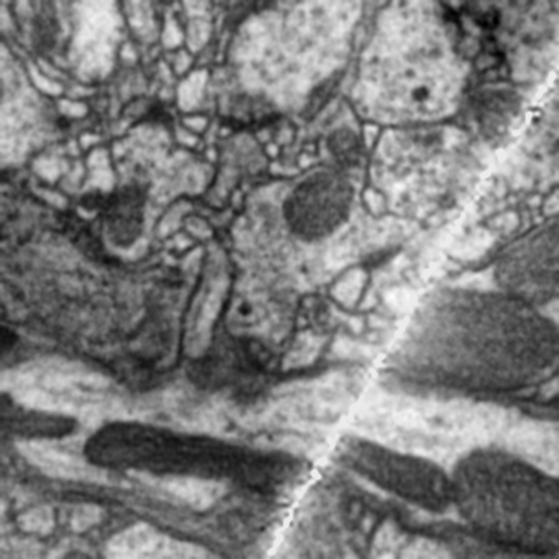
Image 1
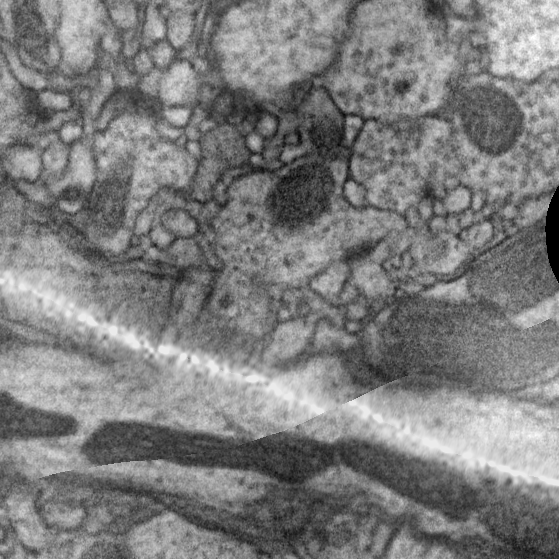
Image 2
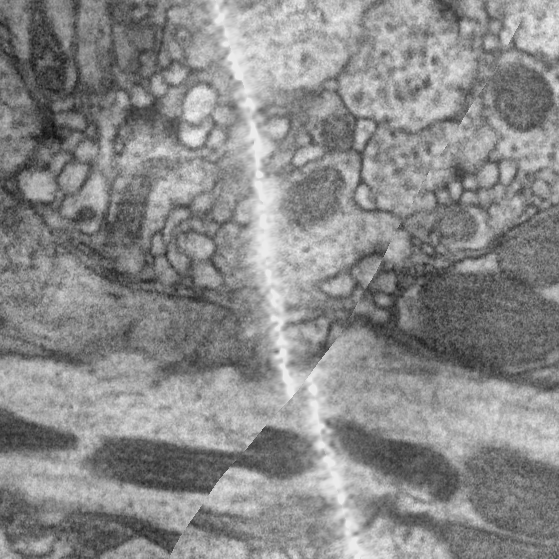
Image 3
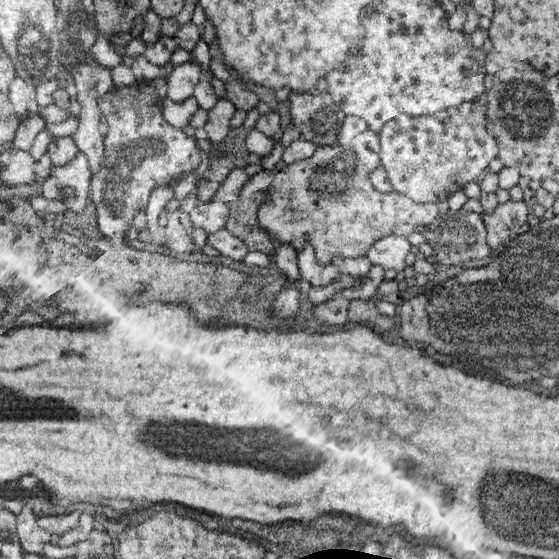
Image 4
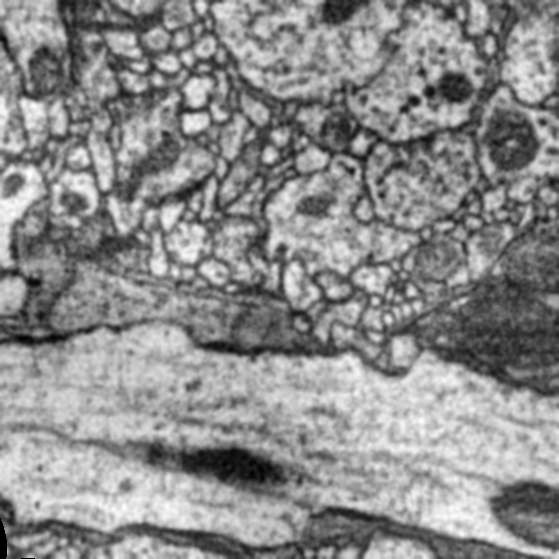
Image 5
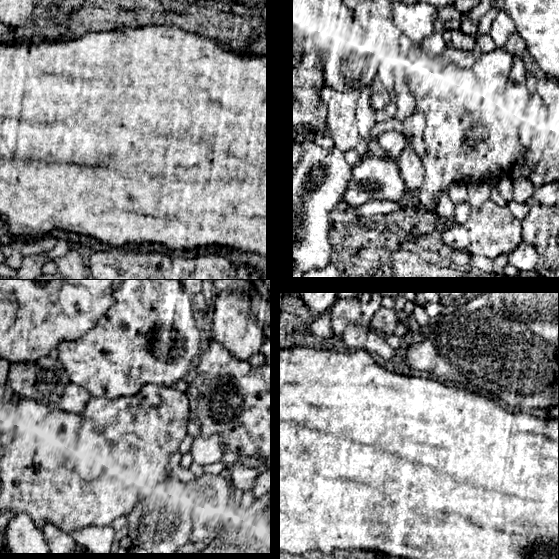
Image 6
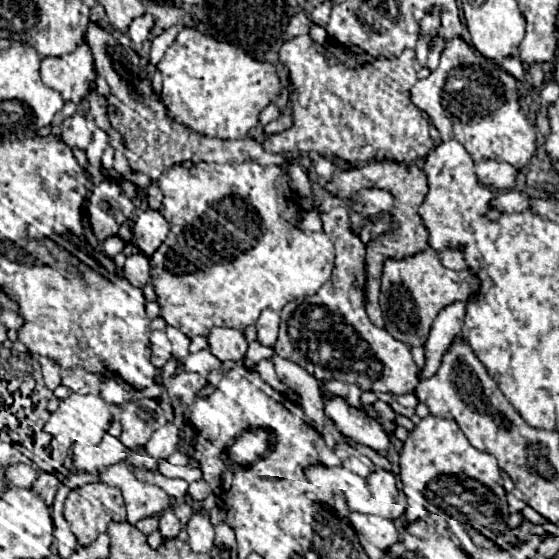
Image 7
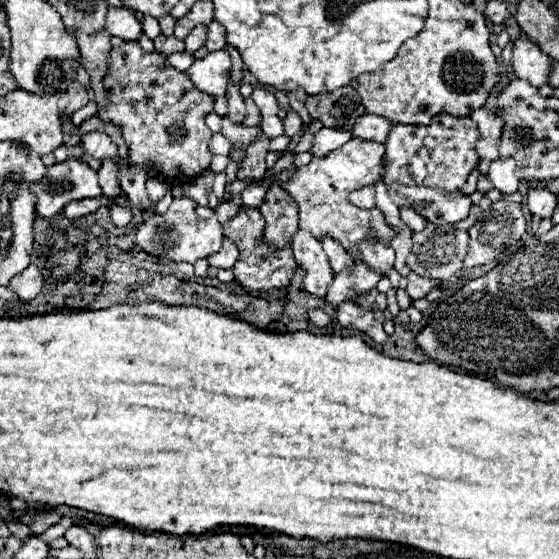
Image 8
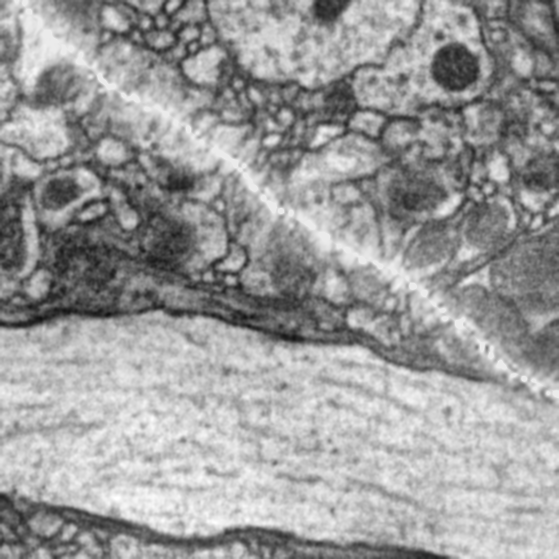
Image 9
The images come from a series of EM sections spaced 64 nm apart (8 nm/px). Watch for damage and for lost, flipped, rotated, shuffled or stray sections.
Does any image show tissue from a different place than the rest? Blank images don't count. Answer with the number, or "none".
7

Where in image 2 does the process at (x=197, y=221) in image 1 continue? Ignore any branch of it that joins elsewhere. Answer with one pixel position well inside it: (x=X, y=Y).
(x=181, y=225)

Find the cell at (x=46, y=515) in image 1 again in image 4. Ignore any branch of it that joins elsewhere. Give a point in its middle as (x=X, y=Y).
(x=54, y=525)

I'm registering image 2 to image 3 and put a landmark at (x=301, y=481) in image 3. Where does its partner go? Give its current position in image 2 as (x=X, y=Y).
(x=312, y=484)

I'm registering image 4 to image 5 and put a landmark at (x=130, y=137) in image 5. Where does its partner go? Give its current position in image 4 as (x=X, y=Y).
(x=117, y=125)

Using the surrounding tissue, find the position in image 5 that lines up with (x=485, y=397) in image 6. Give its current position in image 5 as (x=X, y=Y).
(x=489, y=367)

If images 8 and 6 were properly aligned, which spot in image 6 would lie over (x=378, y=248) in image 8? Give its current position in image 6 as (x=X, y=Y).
(x=95, y=523)

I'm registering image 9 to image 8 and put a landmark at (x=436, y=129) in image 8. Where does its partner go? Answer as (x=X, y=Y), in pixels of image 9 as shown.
(x=429, y=124)

